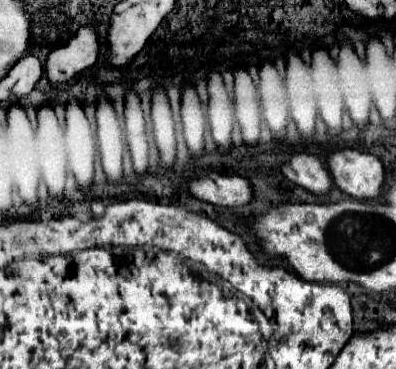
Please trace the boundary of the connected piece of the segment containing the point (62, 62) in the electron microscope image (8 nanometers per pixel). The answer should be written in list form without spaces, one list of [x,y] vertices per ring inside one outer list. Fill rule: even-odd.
[[[94,25],[80,27],[70,41],[48,55],[46,75],[50,83],[62,83],[76,73],[92,67],[100,55],[98,29]]]

